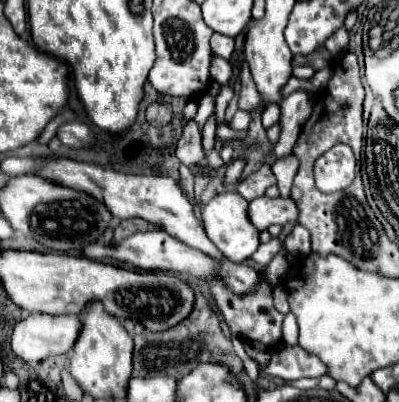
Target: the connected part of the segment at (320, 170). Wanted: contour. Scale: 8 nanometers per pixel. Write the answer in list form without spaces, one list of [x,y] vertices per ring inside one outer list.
[[[337,144],[315,161],[315,182],[325,194],[345,190],[356,176],[357,161],[353,150],[345,144]]]

